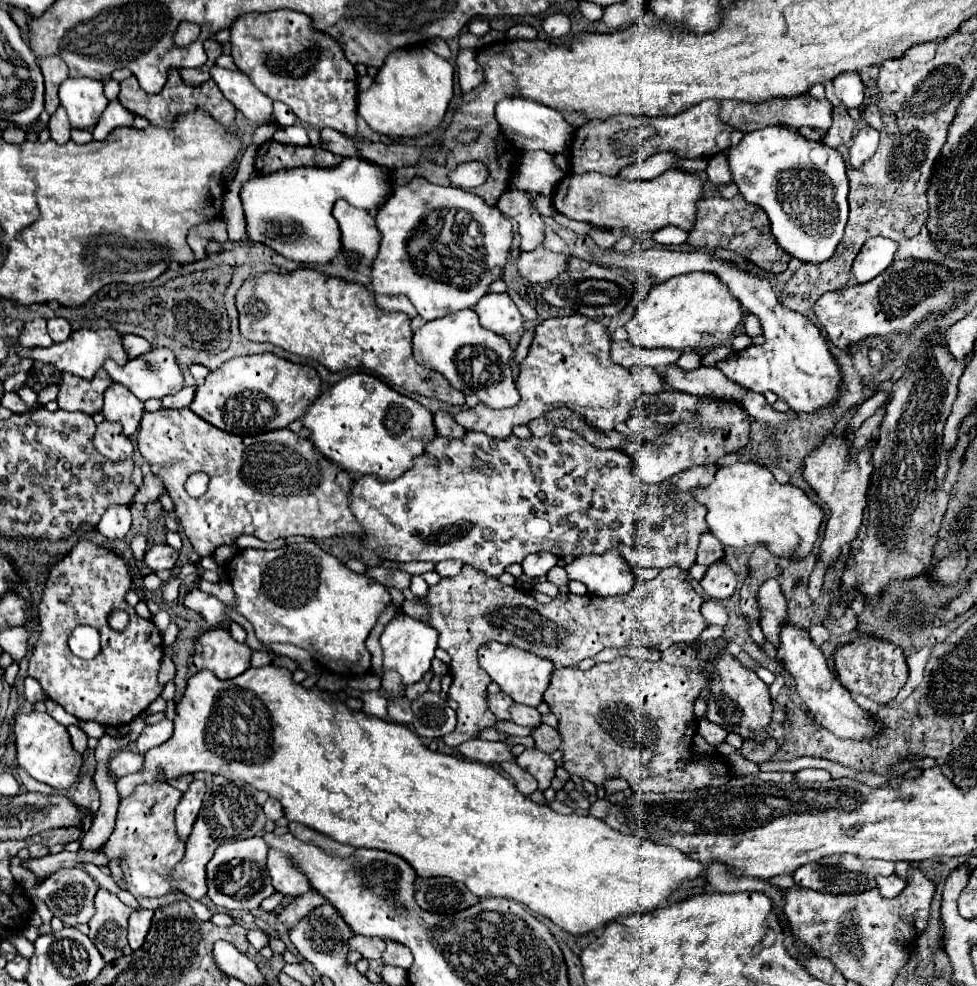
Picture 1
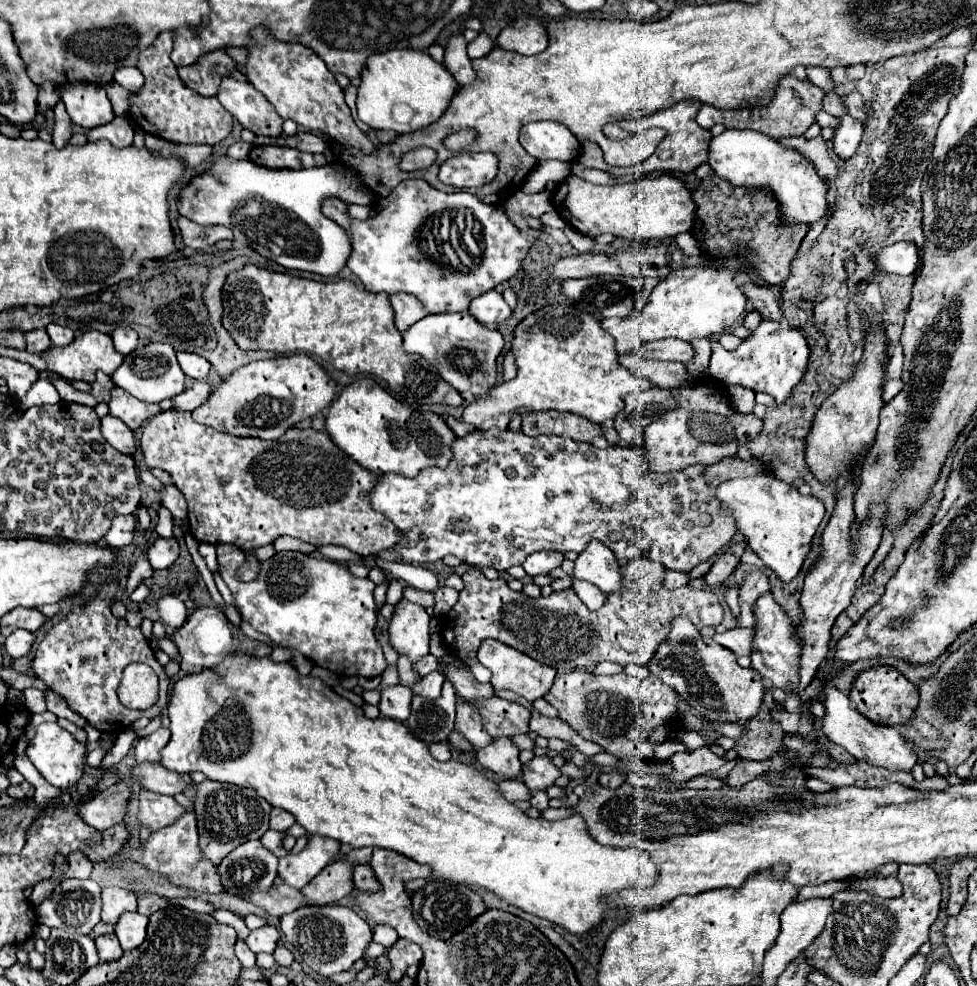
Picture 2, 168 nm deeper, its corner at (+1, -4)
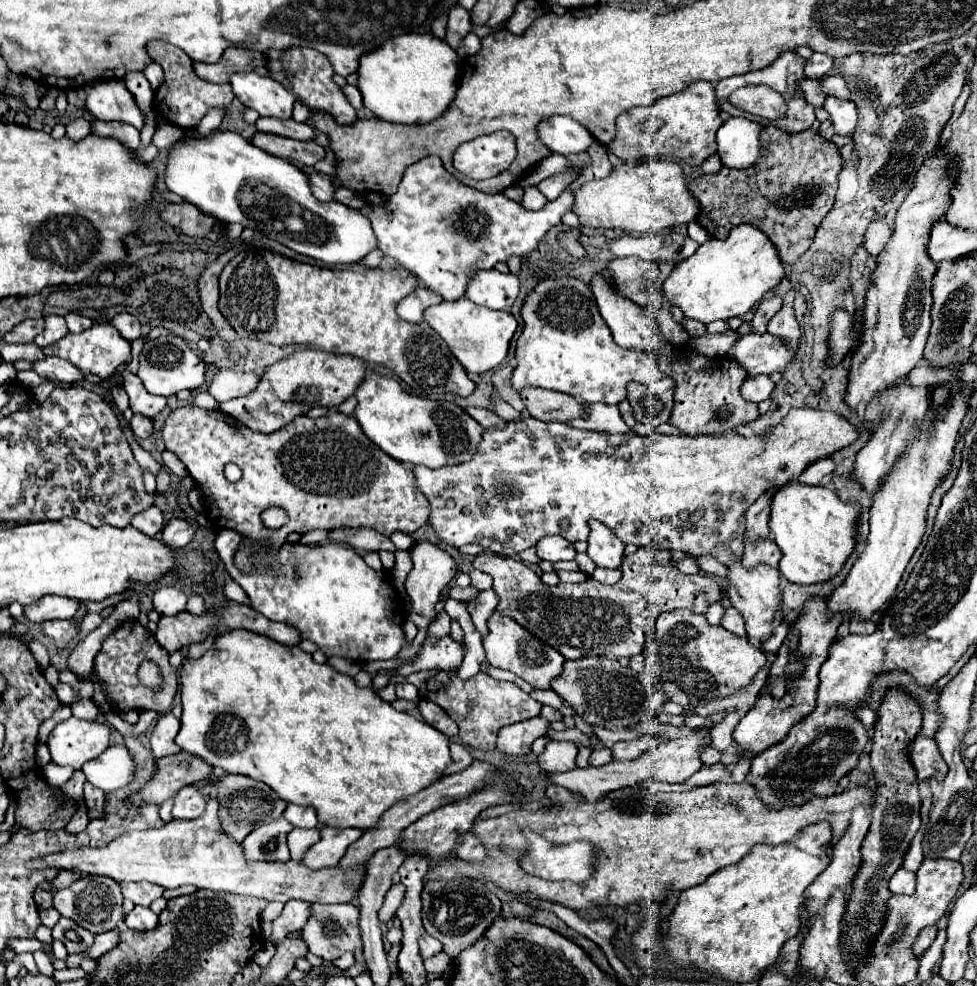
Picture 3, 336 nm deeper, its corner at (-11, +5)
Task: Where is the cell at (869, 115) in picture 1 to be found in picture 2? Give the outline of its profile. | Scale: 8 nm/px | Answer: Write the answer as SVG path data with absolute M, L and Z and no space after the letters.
M859 92L843 94L843 96L841 96L841 104L845 106L845 110L847 110L853 118L865 122L867 116L865 116L865 108L863 108L863 96L861 96Z

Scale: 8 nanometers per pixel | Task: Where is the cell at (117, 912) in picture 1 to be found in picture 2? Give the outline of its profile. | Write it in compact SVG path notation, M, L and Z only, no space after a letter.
M117 886L105 888L103 890L103 912L101 912L103 922L117 924L117 920L123 912L135 912L137 910L137 900L139 900L137 894L131 890L123 890Z

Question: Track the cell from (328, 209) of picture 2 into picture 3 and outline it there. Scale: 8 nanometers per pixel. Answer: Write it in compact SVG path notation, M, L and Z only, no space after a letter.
M303 167L311 179L311 189L313 189L313 195L319 199L319 201L335 201L335 187L331 185L331 179L329 175L317 171L317 169L307 169Z

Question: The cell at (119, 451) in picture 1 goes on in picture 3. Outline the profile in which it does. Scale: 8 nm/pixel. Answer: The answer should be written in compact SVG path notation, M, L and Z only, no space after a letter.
M133 415L131 419L131 429L137 439L147 439L153 433L153 421L143 417L143 415Z

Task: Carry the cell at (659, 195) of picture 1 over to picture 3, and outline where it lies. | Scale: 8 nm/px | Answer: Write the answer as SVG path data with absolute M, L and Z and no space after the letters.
M646 159L647 161L633 165L617 165L613 173L599 181L587 181L575 191L575 203L571 211L581 219L581 225L591 229L623 229L627 233L659 233L673 225L691 223L699 215L699 203L689 193L685 183L683 167L675 161Z

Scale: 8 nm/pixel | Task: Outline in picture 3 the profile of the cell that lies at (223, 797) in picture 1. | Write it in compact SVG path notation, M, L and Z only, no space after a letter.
M229 773L223 775L223 777L209 775L207 781L217 791L217 801L219 801L221 813L223 813L223 815L219 815L223 831L235 843L241 843L255 827L277 821L287 807L287 803L269 785L255 781L255 779L249 779L245 775L229 775Z

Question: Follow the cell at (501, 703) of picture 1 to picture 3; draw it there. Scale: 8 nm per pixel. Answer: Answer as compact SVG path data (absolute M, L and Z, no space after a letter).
M451 637L427 639L419 659L415 663L409 663L409 665L403 665L403 667L395 669L395 673L407 677L407 675L411 675L415 671L423 671L423 669L441 669L441 671L449 669L449 671L455 671L455 669L461 667L463 655L465 655L463 645L455 643Z

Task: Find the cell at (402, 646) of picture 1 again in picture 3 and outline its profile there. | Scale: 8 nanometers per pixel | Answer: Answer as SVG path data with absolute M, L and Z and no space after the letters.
M419 543L411 547L413 571L407 575L405 587L417 615L435 619L435 603L455 575L455 561L433 543Z

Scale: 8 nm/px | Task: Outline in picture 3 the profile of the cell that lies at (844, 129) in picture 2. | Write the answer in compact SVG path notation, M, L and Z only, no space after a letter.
M827 97L823 107L829 111L831 123L833 123L837 135L841 135L841 137L855 135L859 115L857 115L857 107L853 101L845 101L839 97Z

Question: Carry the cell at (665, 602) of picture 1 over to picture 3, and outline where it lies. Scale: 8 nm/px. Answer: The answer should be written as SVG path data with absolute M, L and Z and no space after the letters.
M639 547L633 555L623 559L623 577L611 587L597 583L593 577L583 583L559 583L549 587L523 561L489 553L477 555L473 567L495 575L493 591L499 595L495 611L515 619L529 633L557 649L565 659L581 659L587 655L641 655L663 611L685 607L695 613L705 613L709 605L725 597L723 587L715 579L707 575L683 575L671 563L669 551L653 551L649 547Z

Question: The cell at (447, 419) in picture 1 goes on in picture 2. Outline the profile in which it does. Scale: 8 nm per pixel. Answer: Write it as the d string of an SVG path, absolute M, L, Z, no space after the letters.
M447 416L447 424L449 424L449 428L461 438L461 436L467 436L469 432L473 432L475 428L473 426L469 426L469 424L465 424L463 420L455 420L453 416Z

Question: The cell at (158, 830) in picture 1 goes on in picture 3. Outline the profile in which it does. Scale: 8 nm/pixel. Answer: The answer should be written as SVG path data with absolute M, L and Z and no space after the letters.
M187 785L173 797L173 819L195 819L205 811L205 799L197 793L197 787Z

